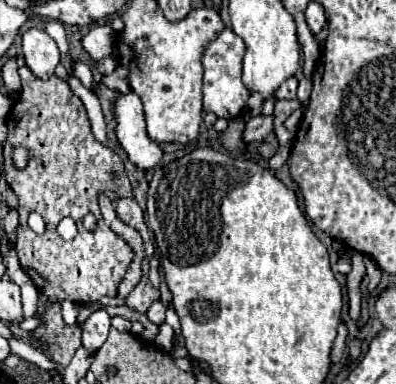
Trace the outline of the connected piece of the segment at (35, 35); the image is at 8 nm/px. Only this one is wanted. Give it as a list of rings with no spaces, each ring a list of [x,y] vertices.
[[[29,29],[23,33],[23,55],[27,67],[39,79],[49,79],[59,63],[57,43],[43,29]]]

